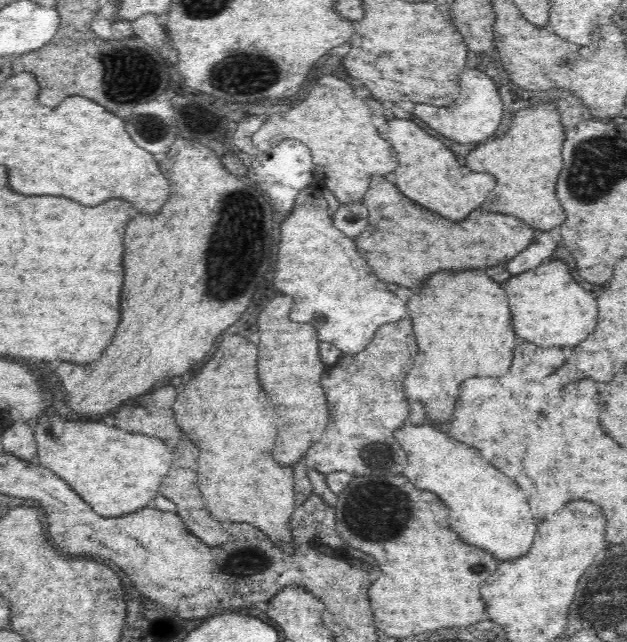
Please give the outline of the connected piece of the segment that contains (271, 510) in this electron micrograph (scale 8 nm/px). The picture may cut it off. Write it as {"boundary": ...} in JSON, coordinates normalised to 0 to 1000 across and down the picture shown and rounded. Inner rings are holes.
{"boundary":[[[360,523],[348,548],[325,567],[325,573],[297,598],[297,607],[284,614],[278,629],[281,654],[292,676],[300,676],[306,688],[319,698],[314,752],[329,777],[330,791],[348,810],[370,815],[392,813],[423,829],[434,844],[453,860],[466,861],[470,854],[463,808],[470,783],[469,735],[466,729],[447,726],[434,713],[434,698],[440,688],[440,639],[427,614],[411,595],[408,576],[411,542],[389,523]]]}

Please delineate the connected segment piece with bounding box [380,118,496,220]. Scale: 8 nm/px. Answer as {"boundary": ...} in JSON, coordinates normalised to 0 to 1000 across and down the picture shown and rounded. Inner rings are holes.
{"boundary":[[[654,184],[619,187],[606,199],[606,212],[616,215],[632,234],[636,254],[632,265],[627,265],[632,274],[628,287],[638,299],[654,312],[667,315],[670,321],[689,330],[699,330],[715,343],[740,343],[753,327],[759,327],[775,312],[775,302],[791,290],[791,277],[781,271],[756,268],[756,274],[750,274],[746,262],[730,255],[721,234],[705,224],[699,215],[692,215],[670,199]],[[727,271],[730,274],[737,271],[737,277],[727,277]]]}

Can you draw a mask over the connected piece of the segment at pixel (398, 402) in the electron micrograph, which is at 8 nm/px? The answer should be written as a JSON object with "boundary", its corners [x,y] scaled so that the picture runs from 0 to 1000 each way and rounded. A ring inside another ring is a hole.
{"boundary":[[[651,492],[627,503],[611,505],[581,545],[563,553],[549,553],[534,569],[523,572],[526,576],[514,583],[514,601],[523,617],[526,657],[510,688],[504,688],[486,706],[488,729],[504,732],[515,740],[539,734],[555,735],[563,741],[641,738],[651,721],[649,704],[636,688],[628,685],[628,673],[638,664],[644,664],[644,654],[654,645],[651,623],[641,611],[641,595],[660,570],[663,548],[667,548],[667,539],[663,539],[663,526],[657,514],[657,498]]]}

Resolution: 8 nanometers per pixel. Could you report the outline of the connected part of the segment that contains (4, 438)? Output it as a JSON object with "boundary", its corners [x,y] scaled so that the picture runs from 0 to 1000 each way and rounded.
{"boundary":[[[26,656],[2,674],[3,701],[40,718],[57,718],[59,688],[53,657]]]}

